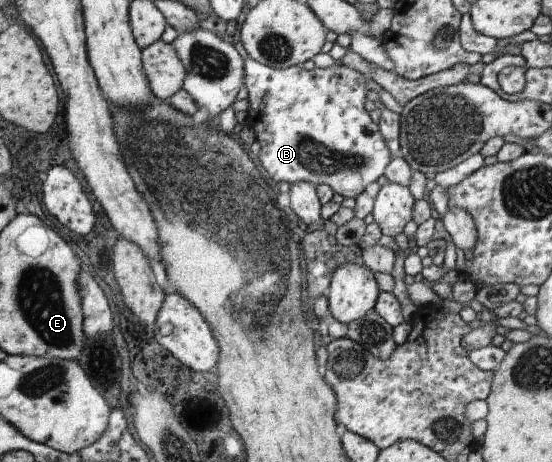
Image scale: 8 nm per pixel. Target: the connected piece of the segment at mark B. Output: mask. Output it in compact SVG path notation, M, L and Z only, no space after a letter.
M245 54L243 57L245 85L250 103L245 125L253 129L253 139L259 140L261 149L258 155L261 165L273 181L276 183L284 181L290 185L305 181L315 187L325 184L343 198L357 198L367 185L374 184L385 174L385 167L393 158L383 135L379 133L377 123L371 121L371 117L363 107L367 93L363 83L371 80L369 74L359 73L357 69L351 69L341 63L325 69L315 67L311 71L303 69L301 64L274 69Z

